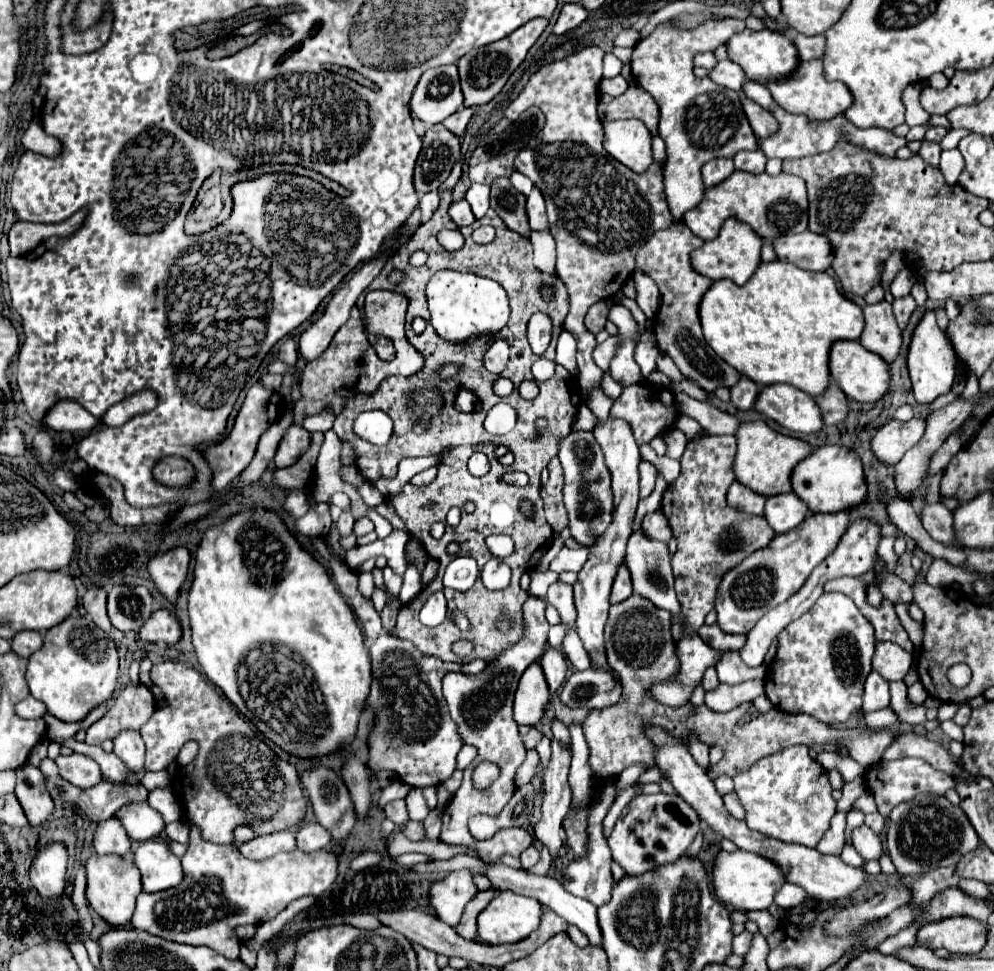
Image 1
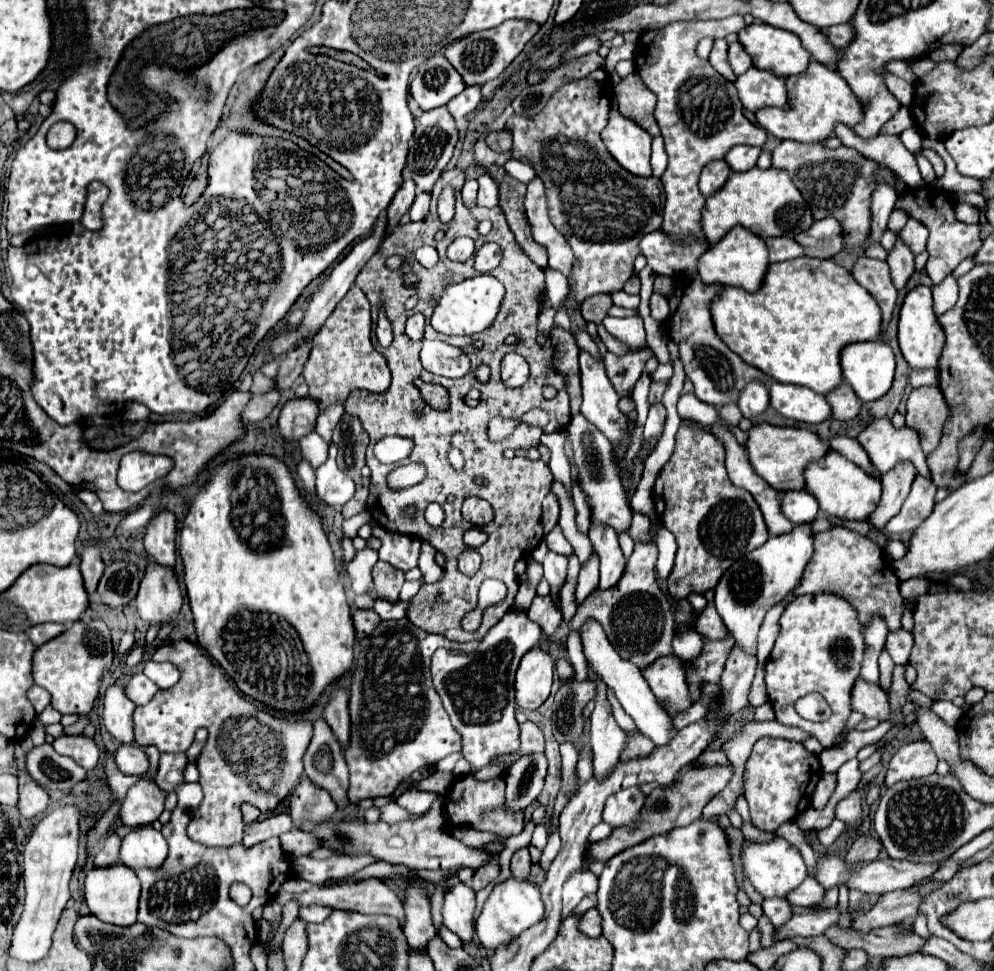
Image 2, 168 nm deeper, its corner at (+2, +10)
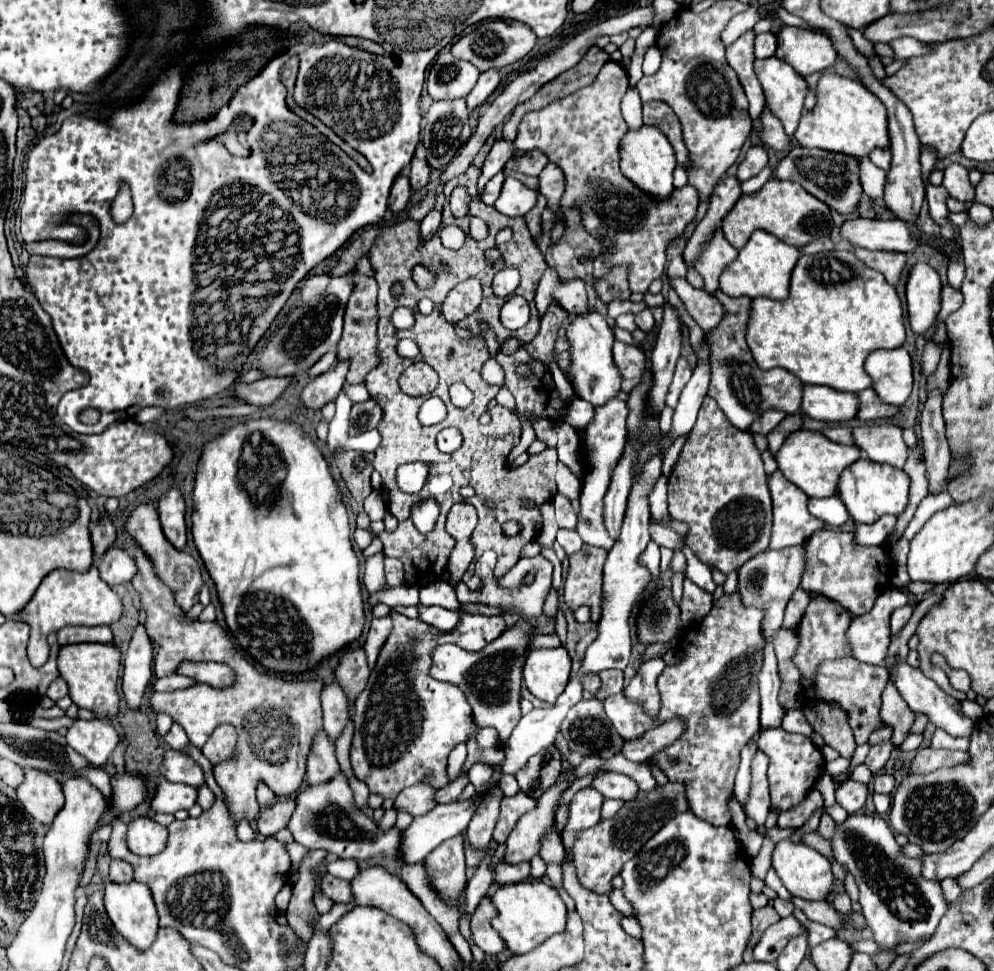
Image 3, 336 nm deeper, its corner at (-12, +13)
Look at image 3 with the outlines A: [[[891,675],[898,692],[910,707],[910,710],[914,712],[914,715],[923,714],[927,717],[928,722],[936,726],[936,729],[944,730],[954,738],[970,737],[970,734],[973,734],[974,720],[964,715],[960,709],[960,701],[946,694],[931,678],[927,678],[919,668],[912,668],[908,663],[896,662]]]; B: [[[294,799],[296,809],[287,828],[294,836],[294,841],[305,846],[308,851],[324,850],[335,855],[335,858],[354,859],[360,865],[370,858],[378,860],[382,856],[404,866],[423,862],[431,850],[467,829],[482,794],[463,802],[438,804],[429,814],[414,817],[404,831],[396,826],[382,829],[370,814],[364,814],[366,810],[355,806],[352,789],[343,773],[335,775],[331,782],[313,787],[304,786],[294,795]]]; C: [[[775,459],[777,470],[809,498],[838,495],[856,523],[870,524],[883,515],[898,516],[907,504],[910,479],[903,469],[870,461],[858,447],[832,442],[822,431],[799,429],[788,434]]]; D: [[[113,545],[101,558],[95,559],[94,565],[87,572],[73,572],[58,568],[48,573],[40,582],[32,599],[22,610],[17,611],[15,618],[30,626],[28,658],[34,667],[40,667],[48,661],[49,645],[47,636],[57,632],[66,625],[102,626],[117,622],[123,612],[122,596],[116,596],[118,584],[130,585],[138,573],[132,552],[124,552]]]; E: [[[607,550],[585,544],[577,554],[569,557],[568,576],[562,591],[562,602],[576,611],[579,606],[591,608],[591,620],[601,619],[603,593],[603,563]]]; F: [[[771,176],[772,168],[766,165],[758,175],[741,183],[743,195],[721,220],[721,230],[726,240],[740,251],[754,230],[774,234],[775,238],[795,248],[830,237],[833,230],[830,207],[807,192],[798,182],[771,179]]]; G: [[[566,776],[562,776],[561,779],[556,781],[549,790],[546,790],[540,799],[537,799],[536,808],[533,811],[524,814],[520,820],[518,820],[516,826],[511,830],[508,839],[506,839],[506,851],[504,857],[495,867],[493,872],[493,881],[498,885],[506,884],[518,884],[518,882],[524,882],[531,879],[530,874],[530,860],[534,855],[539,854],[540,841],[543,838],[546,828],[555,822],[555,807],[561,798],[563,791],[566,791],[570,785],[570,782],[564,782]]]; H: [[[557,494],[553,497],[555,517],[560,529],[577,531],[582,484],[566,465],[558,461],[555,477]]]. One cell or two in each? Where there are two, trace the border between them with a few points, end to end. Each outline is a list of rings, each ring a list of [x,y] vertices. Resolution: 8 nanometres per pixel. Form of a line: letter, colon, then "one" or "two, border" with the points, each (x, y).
A: one
B: two, border (403, 831), (401, 837), (402, 863)
C: two, border (864, 456), (853, 461), (839, 474), (835, 494)
D: two, border (94, 563), (101, 579), (115, 589)
E: one
F: two, border (771, 179), (768, 179), (755, 191), (743, 194)
G: two, border (502, 861), (507, 863), (517, 863), (523, 860), (529, 861)
H: two, border (557, 493), (561, 493), (568, 500), (577, 515)

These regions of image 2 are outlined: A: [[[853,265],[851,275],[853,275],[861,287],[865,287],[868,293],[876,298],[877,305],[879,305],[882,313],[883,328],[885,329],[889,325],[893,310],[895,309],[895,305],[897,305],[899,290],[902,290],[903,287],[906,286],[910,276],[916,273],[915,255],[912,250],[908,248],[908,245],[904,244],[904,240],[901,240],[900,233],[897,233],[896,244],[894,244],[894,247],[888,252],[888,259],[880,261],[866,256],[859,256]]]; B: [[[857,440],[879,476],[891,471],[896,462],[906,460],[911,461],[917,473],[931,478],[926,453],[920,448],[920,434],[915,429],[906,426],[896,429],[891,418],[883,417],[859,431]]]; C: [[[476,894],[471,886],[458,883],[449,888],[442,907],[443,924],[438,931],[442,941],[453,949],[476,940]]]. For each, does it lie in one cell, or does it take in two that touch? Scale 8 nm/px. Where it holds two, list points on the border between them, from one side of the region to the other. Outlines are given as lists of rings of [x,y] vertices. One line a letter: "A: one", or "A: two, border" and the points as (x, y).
A: two, border (886, 260), (889, 266), (891, 281), (898, 290)
B: one
C: two, border (442, 924), (451, 930), (463, 943)

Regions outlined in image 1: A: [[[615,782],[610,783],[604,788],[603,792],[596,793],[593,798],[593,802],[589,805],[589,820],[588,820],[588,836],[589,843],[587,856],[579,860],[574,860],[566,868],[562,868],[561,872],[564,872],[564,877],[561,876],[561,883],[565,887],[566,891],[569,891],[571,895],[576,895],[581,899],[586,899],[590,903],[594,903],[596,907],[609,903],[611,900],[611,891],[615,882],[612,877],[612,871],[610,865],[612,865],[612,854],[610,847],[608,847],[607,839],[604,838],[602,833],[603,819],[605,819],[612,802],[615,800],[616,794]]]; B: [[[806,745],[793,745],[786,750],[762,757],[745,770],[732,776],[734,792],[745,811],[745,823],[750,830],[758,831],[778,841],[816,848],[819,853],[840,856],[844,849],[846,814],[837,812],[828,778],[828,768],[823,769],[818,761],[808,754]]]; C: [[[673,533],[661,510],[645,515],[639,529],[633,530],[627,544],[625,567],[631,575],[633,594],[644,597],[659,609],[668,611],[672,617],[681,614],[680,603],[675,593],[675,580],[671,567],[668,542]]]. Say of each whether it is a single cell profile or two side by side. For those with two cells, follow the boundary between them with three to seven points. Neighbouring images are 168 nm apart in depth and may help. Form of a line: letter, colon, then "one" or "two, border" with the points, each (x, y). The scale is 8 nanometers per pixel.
A: one
B: two, border (836, 811), (830, 819), (830, 826), (816, 847)
C: two, border (640, 524), (648, 537), (667, 542)

